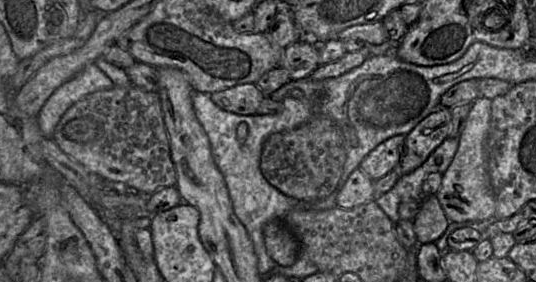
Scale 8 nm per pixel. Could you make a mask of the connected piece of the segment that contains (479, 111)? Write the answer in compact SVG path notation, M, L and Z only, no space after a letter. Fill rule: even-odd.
M479 96L471 105L459 147L445 173L436 196L450 222L478 223L495 218L496 201L487 166L487 139L492 100Z

